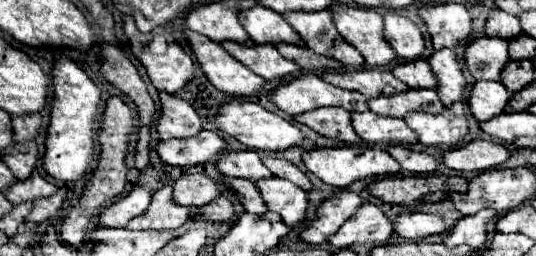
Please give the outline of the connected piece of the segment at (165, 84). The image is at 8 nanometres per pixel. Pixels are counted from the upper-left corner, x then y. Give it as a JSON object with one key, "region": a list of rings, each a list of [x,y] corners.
{"region":[[[123,16],[123,30],[125,30],[125,36],[129,38],[131,52],[145,66],[147,76],[157,90],[175,94],[193,78],[193,72],[195,72],[193,60],[183,52],[179,44],[169,42],[165,54],[153,54],[149,48],[149,42],[153,36],[139,34],[131,16]]]}

